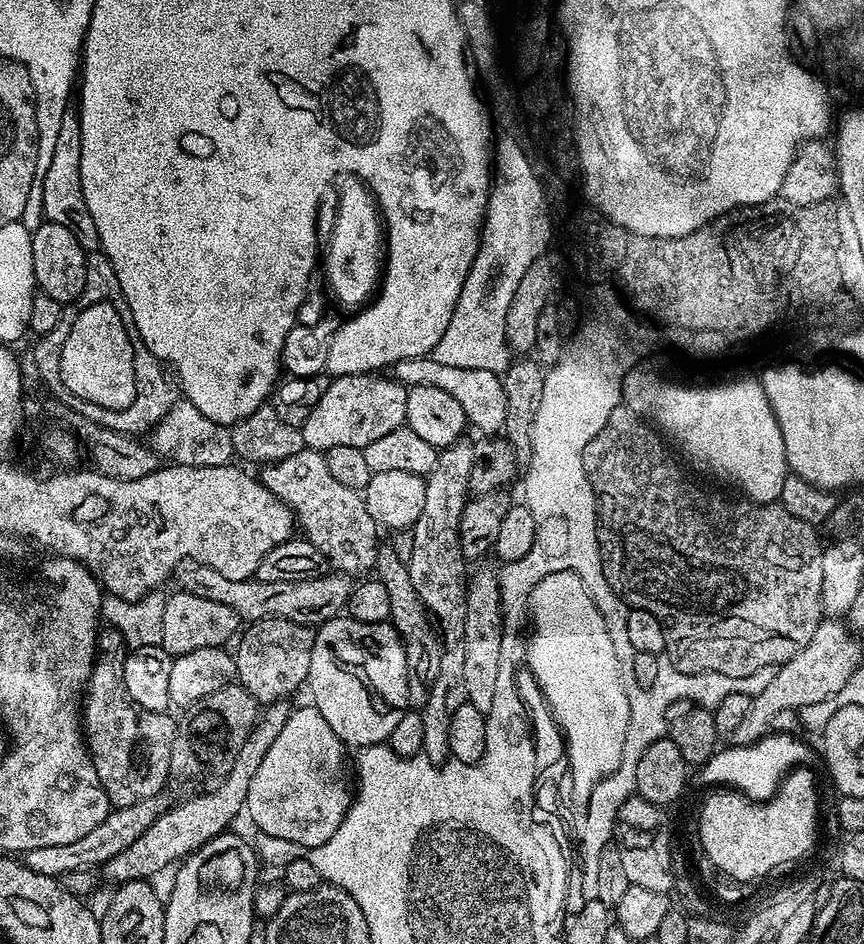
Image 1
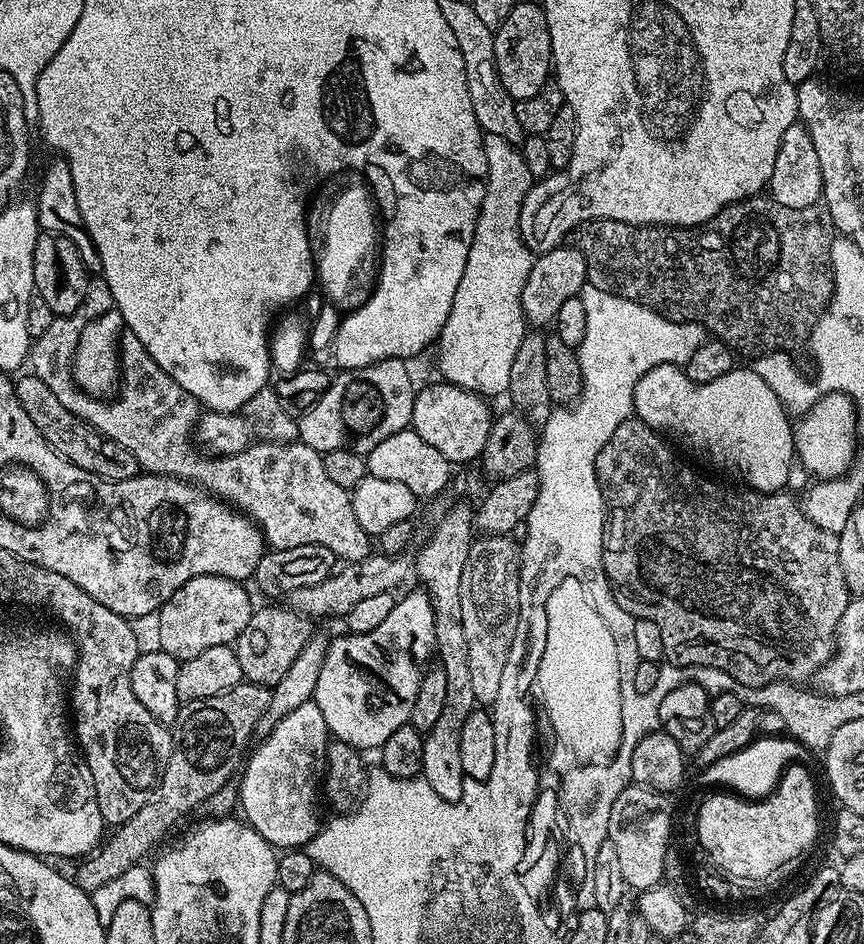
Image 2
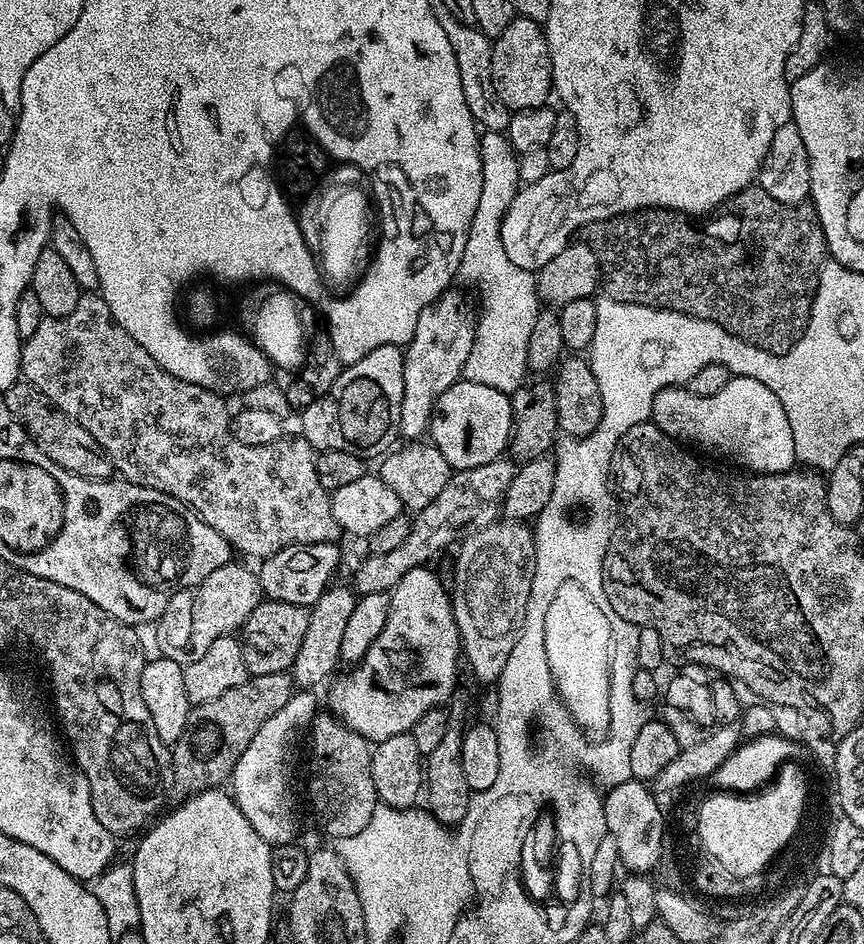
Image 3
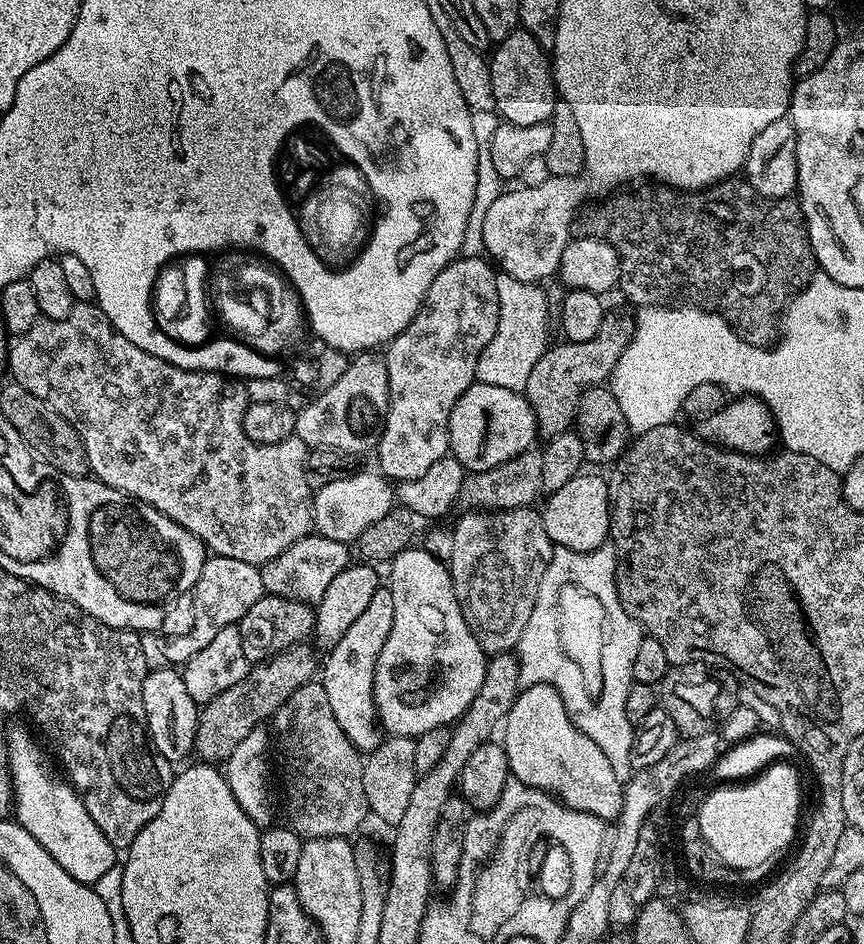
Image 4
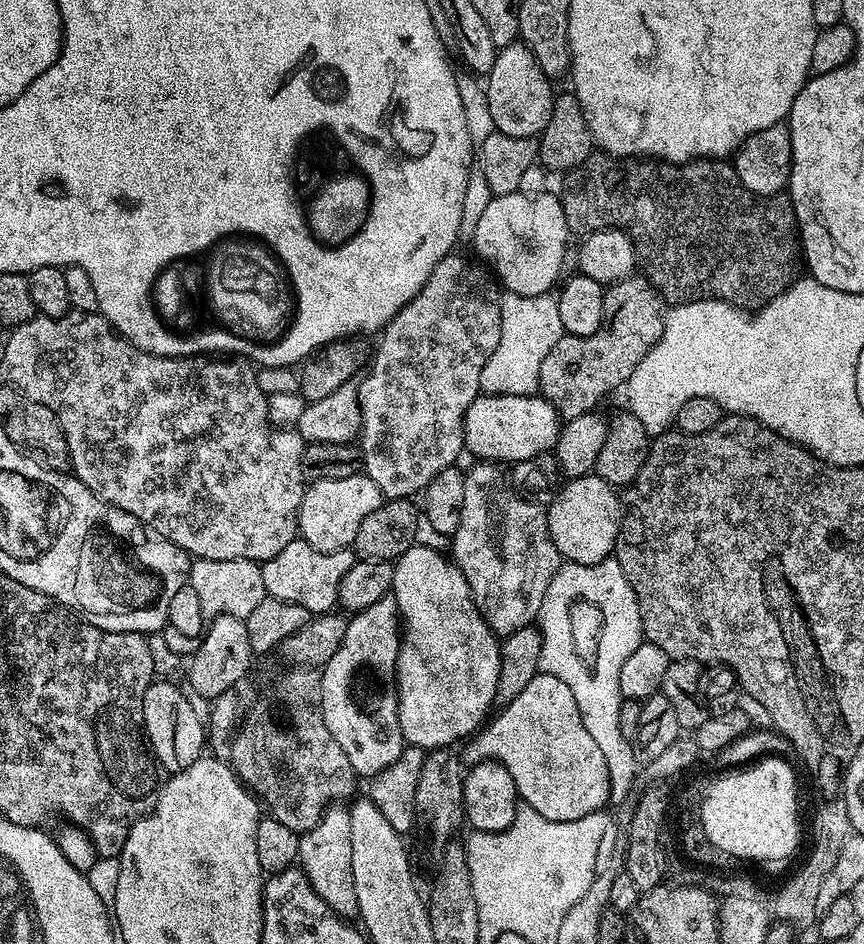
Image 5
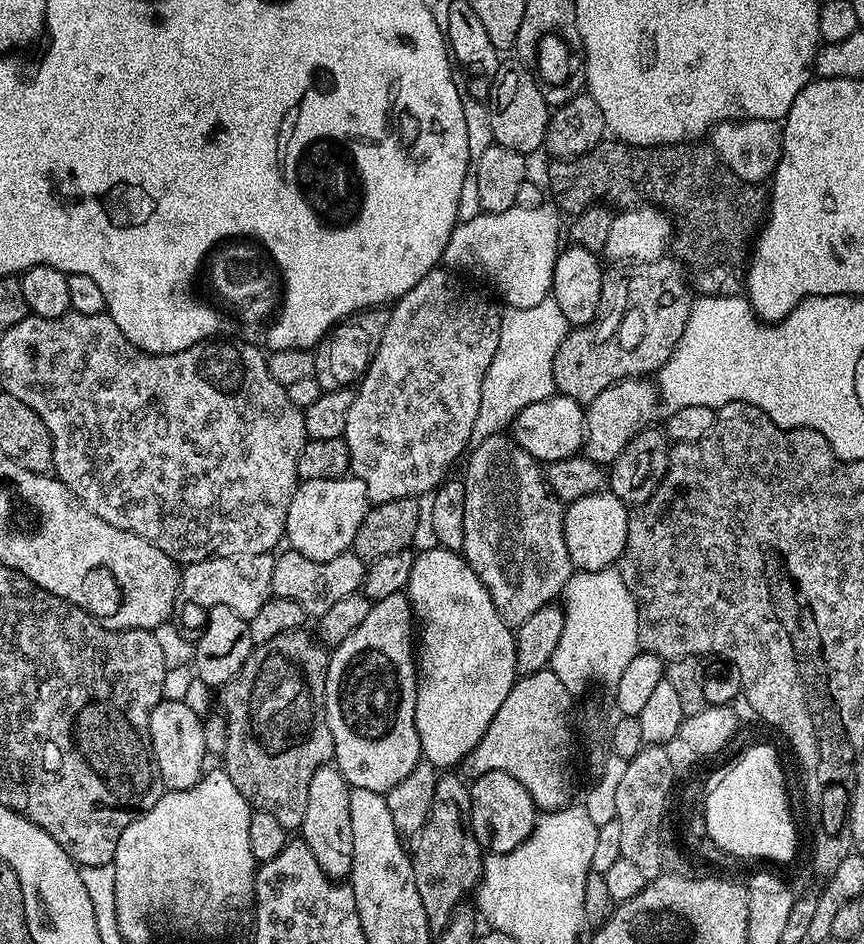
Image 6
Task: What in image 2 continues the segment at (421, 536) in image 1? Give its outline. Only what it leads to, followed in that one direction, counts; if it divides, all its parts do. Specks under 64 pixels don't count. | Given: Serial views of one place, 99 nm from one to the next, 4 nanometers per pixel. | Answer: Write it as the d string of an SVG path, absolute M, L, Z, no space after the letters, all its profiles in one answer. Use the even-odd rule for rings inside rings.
M456 504L436 524L428 541L420 548L414 560L414 576L421 580L423 591L432 599L434 610L434 632L436 634L435 655L438 666L446 670L446 703L438 722L423 733L422 779L442 798L451 804L462 798L465 775L462 770L461 739L462 725L477 707L474 689L470 682L470 665L466 651L466 634L462 630L462 566L470 555L474 539L474 512L469 504Z

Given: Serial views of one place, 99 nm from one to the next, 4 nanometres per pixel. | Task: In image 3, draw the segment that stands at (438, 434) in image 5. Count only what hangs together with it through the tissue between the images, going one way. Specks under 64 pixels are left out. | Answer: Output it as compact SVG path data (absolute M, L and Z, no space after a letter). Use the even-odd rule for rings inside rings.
M456 290L445 292L418 314L418 326L414 326L414 334L404 348L401 437L416 442L427 433L432 407L443 392L450 390L450 386L463 377L466 358L470 356L470 346L475 337L474 316L468 313L468 300L459 296Z

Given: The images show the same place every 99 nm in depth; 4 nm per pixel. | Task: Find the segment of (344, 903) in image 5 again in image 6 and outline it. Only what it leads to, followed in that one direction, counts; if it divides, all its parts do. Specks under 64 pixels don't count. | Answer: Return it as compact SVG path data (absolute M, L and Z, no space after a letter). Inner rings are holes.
M325 766L310 778L310 794L306 798L306 818L298 832L310 846L318 866L327 876L344 878L349 875L354 862L354 839L350 824L350 786L335 766Z

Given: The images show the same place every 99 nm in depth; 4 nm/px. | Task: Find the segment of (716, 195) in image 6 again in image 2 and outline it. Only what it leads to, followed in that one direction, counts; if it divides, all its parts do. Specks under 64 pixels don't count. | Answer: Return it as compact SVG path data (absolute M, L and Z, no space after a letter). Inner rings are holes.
M764 194L749 196L747 200L740 200L730 204L719 212L713 220L707 220L694 228L669 228L658 224L627 224L617 220L587 220L576 225L570 237L571 247L577 248L586 258L586 274L588 283L598 286L598 290L606 290L615 296L626 298L630 302L638 302L660 316L677 322L698 323L704 327L715 339L722 341L732 349L733 353L740 352L747 358L755 358L770 352L795 353L799 344L807 345L812 335L812 328L818 318L828 309L832 300L832 279L834 278L834 244L838 242L839 230L830 218L827 207L815 204L806 206L802 210L794 210L791 206L782 206L776 200Z

